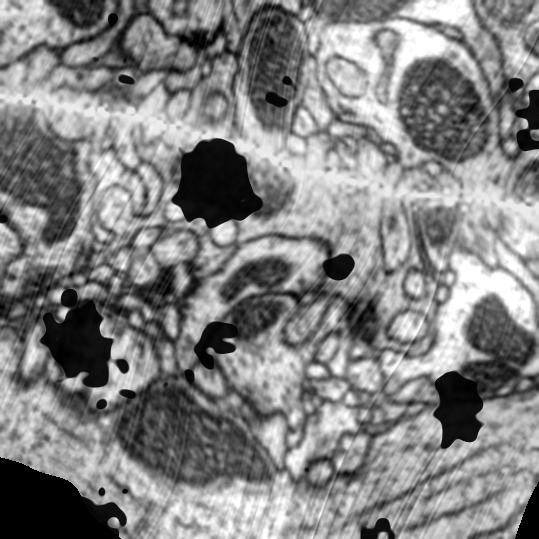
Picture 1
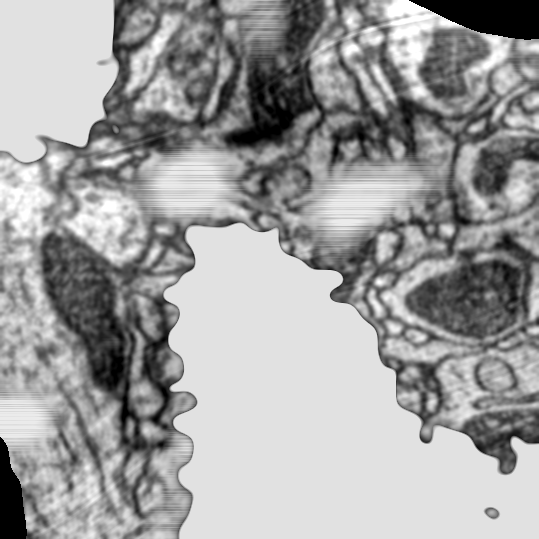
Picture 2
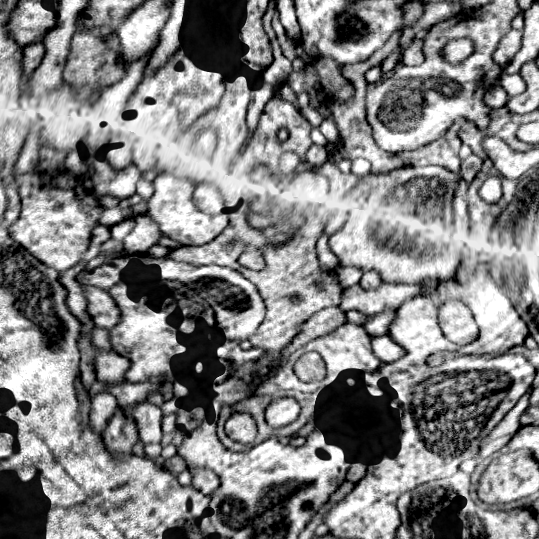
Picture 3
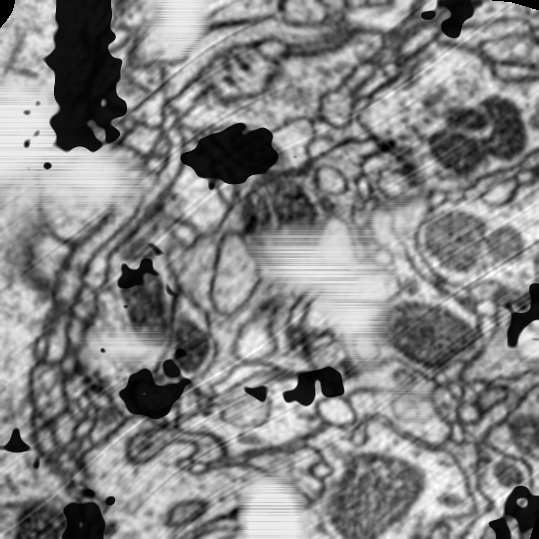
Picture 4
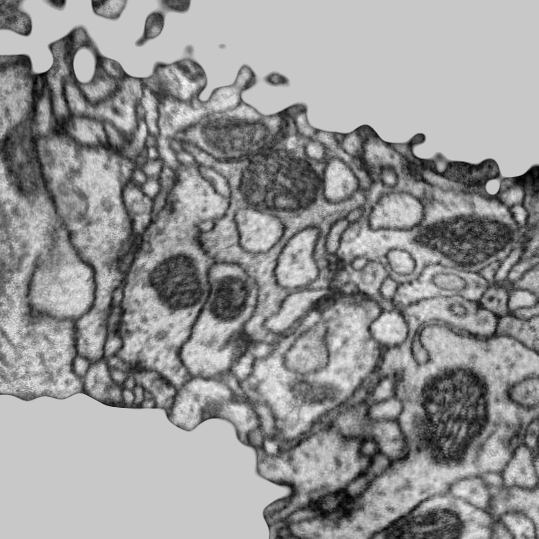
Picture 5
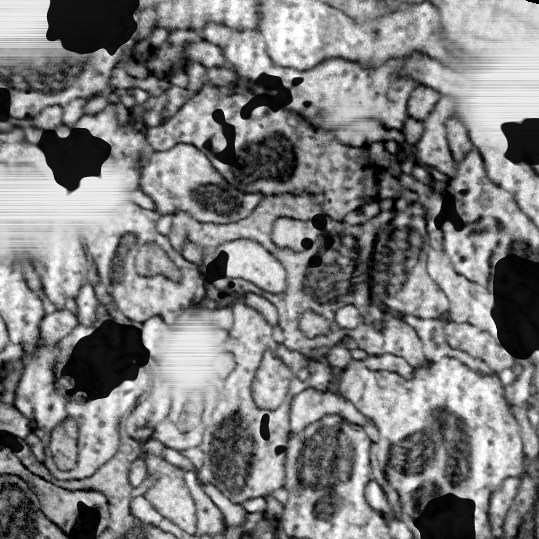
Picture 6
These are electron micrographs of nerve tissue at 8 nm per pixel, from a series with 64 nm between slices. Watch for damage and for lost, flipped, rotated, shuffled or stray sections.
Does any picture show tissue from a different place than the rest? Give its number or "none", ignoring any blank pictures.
none

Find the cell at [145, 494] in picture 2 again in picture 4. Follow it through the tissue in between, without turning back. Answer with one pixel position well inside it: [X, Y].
[49, 384]

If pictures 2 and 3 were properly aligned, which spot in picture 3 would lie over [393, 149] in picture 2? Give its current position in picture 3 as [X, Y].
[300, 92]

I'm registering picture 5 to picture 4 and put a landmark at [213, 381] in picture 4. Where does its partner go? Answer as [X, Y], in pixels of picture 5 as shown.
[260, 319]

